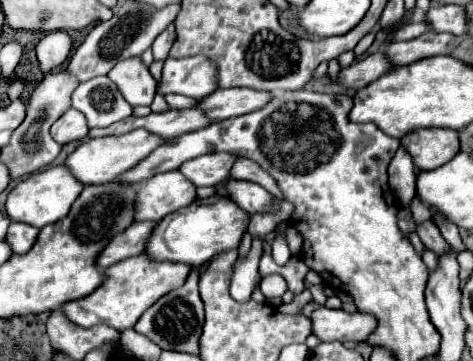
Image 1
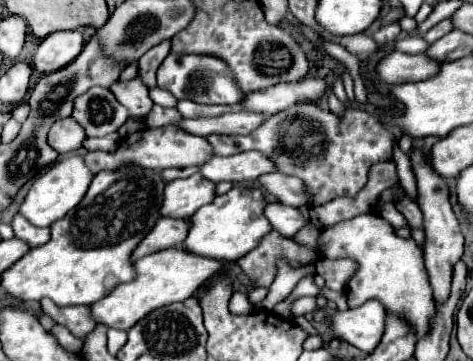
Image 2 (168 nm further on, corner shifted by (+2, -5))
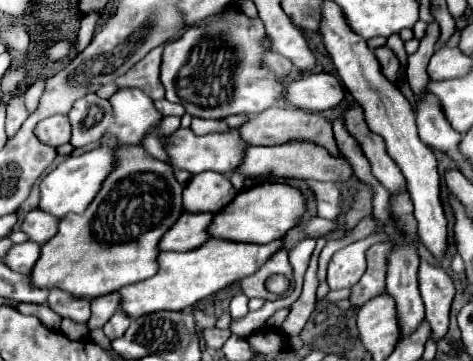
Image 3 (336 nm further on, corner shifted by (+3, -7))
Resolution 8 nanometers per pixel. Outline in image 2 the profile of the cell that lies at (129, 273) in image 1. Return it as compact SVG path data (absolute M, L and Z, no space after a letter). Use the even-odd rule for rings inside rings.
M167 248L161 252L149 254L149 256L143 256L133 264L135 274L137 274L135 280L117 286L103 300L95 302L91 306L91 316L95 322L99 322L107 328L129 330L133 324L137 324L149 312L189 298L209 276L213 276L217 270L221 270L221 266L223 266L223 262L219 262L219 260L191 256L189 252L183 252L179 248Z

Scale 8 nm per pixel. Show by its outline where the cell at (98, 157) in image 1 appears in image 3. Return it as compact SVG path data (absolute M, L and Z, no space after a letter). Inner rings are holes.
M180 128L172 134L166 152L168 152L170 164L174 168L182 168L192 174L200 174L206 170L212 170L218 174L230 174L242 164L242 160L246 156L246 148L248 148L248 142L242 140L238 128L230 128L228 132L212 132L212 134L204 134L204 136L194 134L190 128Z

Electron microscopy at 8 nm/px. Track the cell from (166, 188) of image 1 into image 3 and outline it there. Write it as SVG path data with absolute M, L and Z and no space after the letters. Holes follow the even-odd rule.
M200 172L190 178L184 188L184 208L188 212L218 212L230 204L236 190L228 176L216 172Z

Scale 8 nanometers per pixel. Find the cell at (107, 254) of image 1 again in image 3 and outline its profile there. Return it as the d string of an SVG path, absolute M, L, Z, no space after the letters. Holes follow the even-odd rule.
M184 212L180 220L164 234L160 242L160 250L174 250L174 252L190 252L200 248L200 244L208 242L212 238L208 234L208 226L212 222L214 214L212 212L202 212L202 214L192 214Z

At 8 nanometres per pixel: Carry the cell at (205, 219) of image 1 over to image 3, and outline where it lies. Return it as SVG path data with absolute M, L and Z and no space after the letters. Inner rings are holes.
M264 182L252 188L240 190L236 198L214 216L208 232L214 238L268 244L272 240L284 238L288 230L298 226L304 212L306 212L306 200L298 188L292 188L282 182Z

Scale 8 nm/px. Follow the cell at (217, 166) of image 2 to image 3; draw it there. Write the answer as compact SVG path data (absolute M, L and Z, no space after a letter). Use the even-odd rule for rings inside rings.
M292 140L280 146L250 146L246 150L246 160L238 168L246 176L266 178L302 178L302 180L322 180L322 182L348 182L352 166L342 156L332 156L324 146L312 142Z

